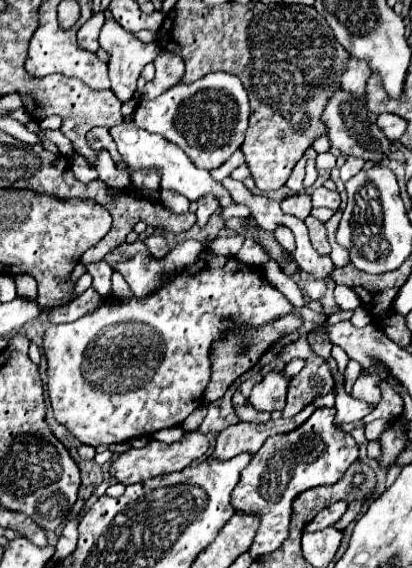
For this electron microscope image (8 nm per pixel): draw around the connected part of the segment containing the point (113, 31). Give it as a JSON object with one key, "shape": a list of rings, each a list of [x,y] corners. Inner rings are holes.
{"shape":[[[107,19],[105,25],[101,27],[101,33],[99,33],[99,45],[101,49],[105,49],[111,59],[109,59],[109,79],[111,79],[111,91],[121,99],[121,101],[127,101],[133,97],[135,93],[135,83],[141,75],[141,69],[151,63],[157,53],[161,51],[159,43],[157,41],[151,41],[151,43],[143,43],[139,41],[133,33],[127,33],[123,27],[119,27],[119,23],[115,23],[113,19]]]}

